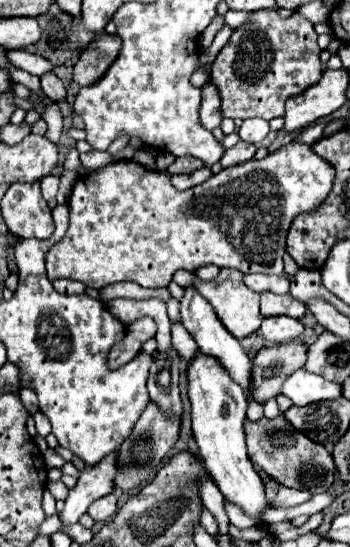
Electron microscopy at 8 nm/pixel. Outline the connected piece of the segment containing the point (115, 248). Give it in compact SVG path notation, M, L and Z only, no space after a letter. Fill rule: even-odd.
M290 142L262 160L242 162L222 168L200 186L178 192L162 172L148 172L132 160L118 160L96 169L76 182L68 200L70 226L60 244L52 246L46 256L50 280L70 278L90 288L104 288L114 282L136 282L144 288L168 286L172 274L180 268L196 270L204 264L228 266L246 274L282 274L282 256L286 252L286 234L296 216L318 208L330 194L334 168L320 160L312 146Z

